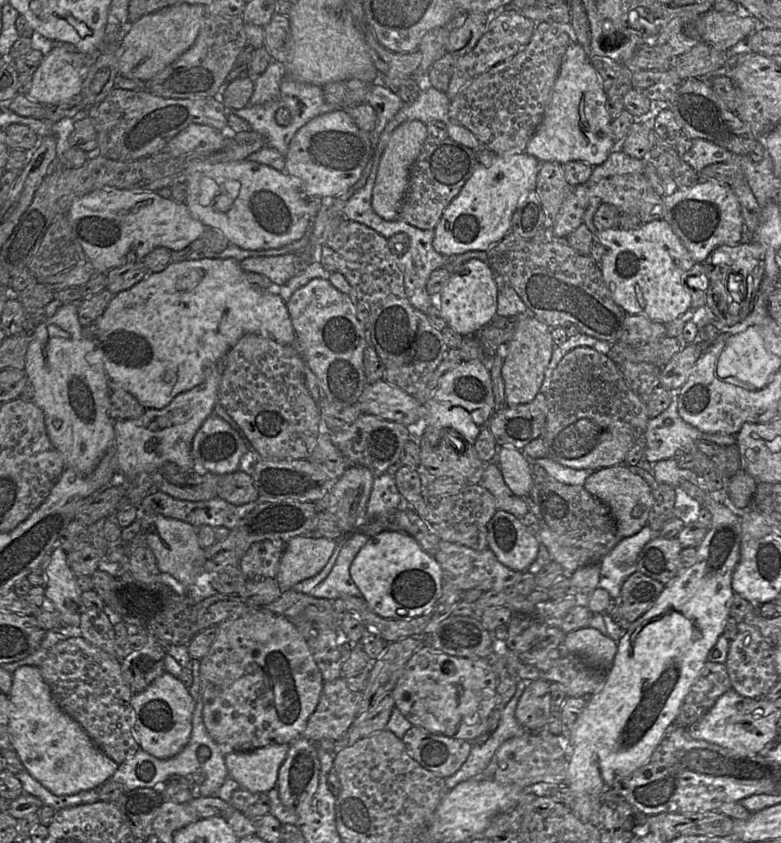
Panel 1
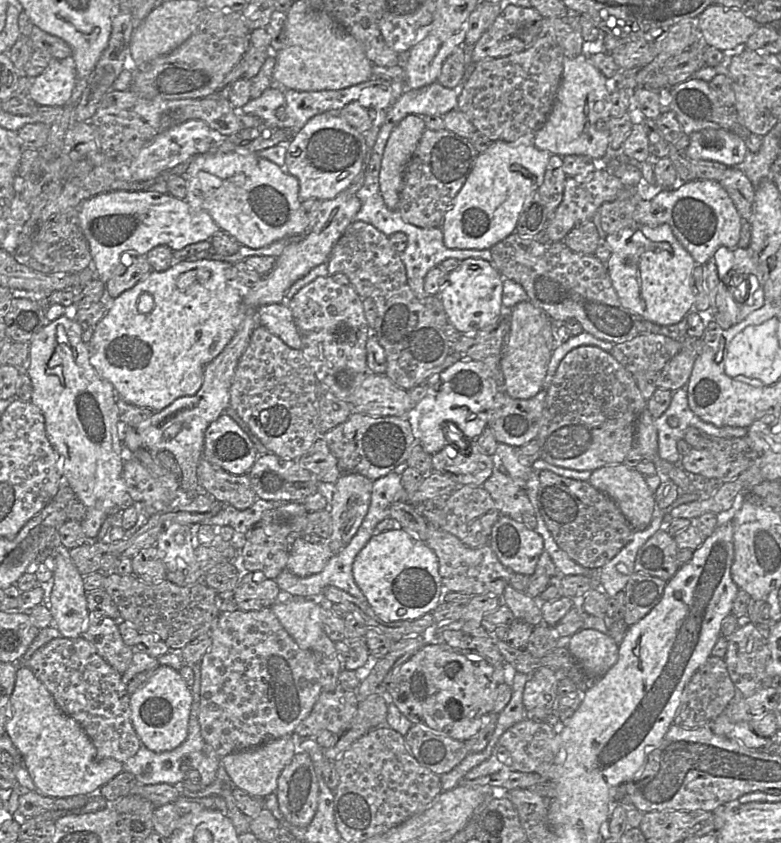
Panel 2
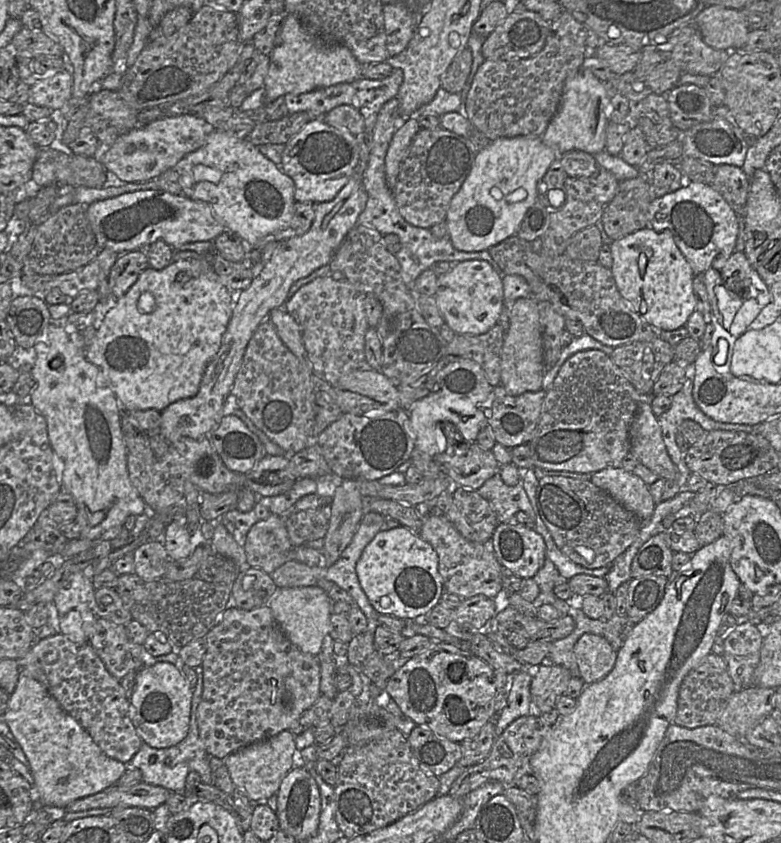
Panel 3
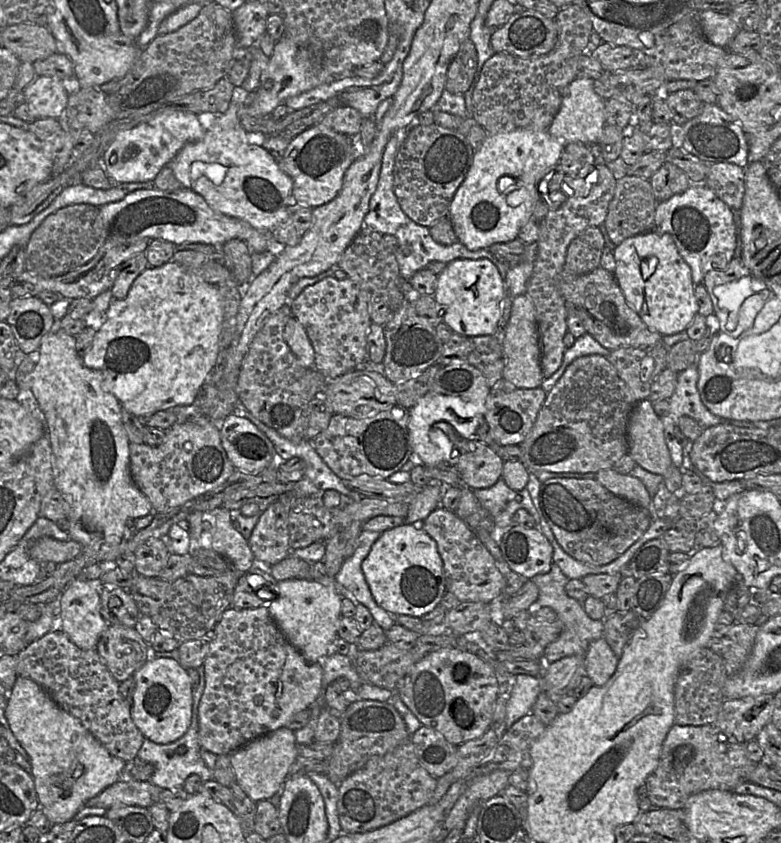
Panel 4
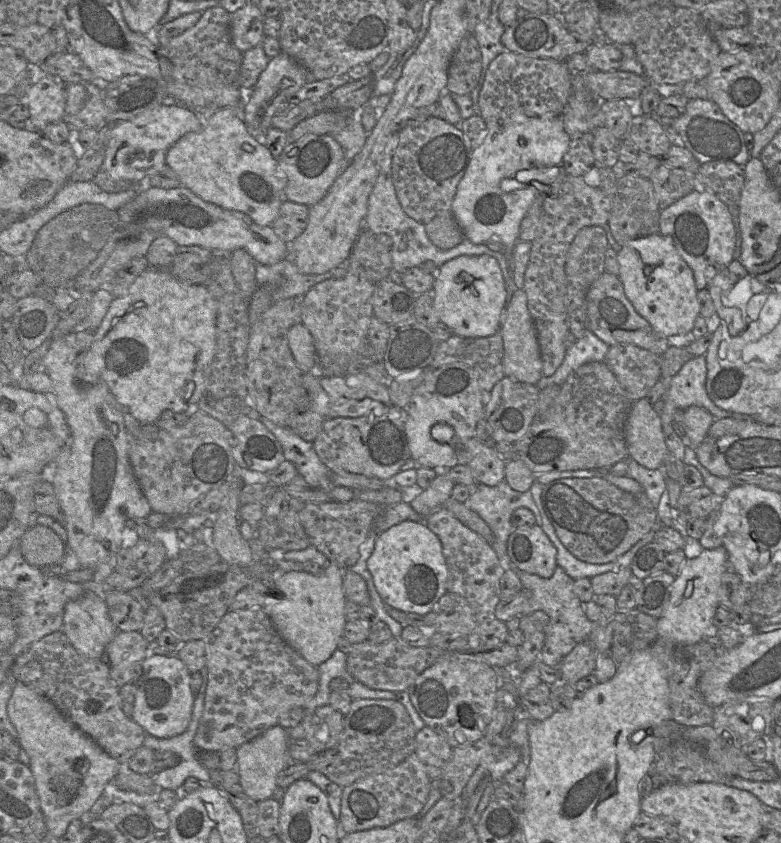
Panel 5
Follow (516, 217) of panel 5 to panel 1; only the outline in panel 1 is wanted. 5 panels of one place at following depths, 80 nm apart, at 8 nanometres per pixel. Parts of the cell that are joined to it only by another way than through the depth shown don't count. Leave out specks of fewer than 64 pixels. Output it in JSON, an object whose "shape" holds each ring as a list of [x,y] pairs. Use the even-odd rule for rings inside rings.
{"shape":[[[526,152],[497,155],[489,167],[478,164],[435,226],[433,248],[442,255],[451,256],[472,250],[487,251],[499,243],[511,231],[512,216],[524,196],[536,189],[541,164]]]}

